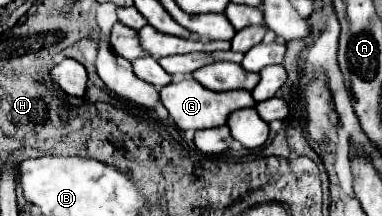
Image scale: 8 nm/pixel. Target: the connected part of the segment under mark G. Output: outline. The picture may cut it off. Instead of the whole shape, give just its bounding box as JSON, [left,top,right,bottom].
[159,78,255,130]

